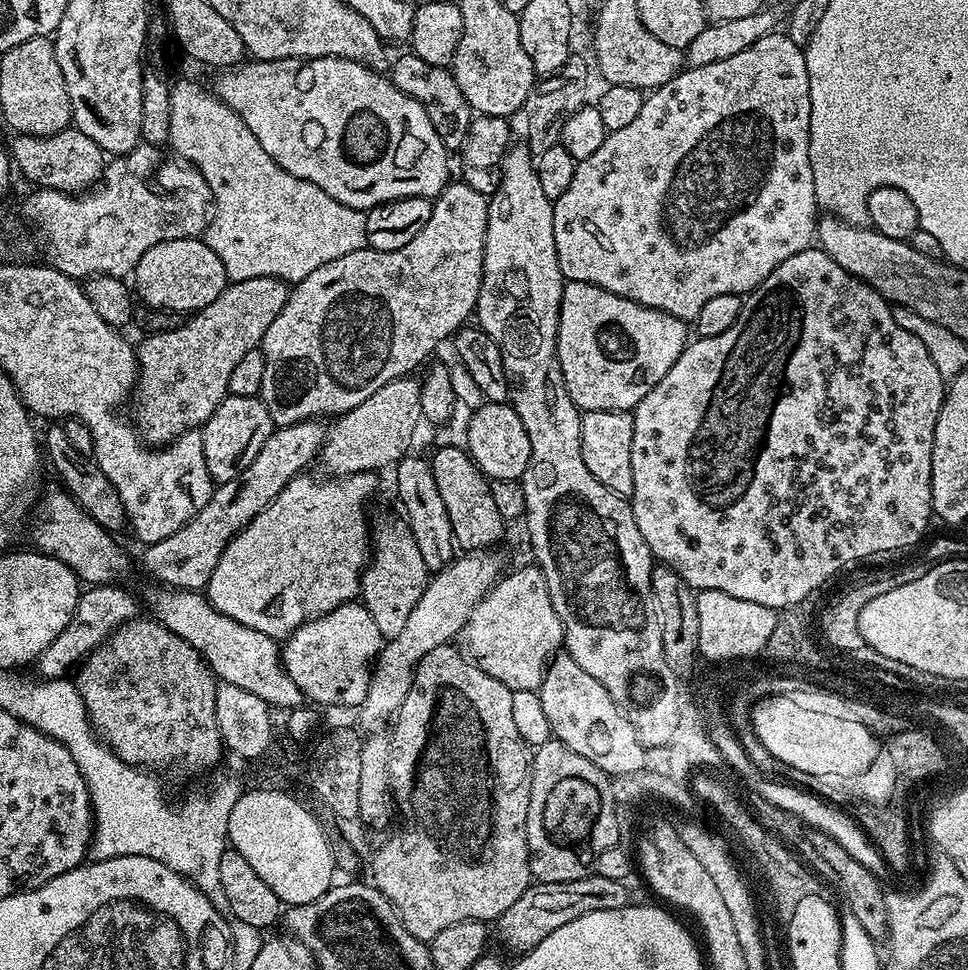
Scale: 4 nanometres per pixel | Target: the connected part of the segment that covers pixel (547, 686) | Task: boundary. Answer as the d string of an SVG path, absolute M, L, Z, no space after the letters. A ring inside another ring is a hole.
M553 655L538 691L542 710L546 710L546 718L550 718L553 737L582 754L582 758L594 762L594 766L607 772L609 777L619 778L628 768L637 769L644 761L644 745L624 724L620 707L612 695L597 680L590 678L572 656Z

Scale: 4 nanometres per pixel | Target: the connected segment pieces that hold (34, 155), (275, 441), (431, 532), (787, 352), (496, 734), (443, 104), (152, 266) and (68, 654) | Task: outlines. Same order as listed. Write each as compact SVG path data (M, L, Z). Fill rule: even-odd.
M75 126L63 128L58 134L49 136L11 137L10 155L15 171L20 172L36 188L49 188L69 194L79 194L100 183L104 174L106 154L94 142L94 138L86 138L82 130Z
M319 419L303 420L297 424L281 424L273 427L270 438L266 438L262 450L254 457L254 462L238 474L238 478L230 478L230 482L216 484L212 490L211 498L170 538L162 538L162 542L147 545L144 551L144 568L157 581L160 586L182 588L185 590L200 590L207 585L212 577L212 571L218 566L218 558L226 550L233 538L247 526L250 521L296 476L305 471L304 468L311 460L315 461L324 447L326 428Z
M415 454L403 456L395 464L396 472L396 496L408 515L406 527L414 542L418 542L418 551L422 554L422 562L430 570L445 568L454 559L454 541L452 539L452 527L450 526L450 514L446 514L446 502L442 502L442 494L438 490L438 482L434 482L432 465Z
M813 246L794 254L794 258L786 258L782 266L778 266L771 274L753 292L747 293L743 297L738 314L738 322L730 326L730 330L725 330L717 336L701 336L693 339L685 347L684 353L676 359L674 366L666 370L662 382L658 382L638 402L632 412L632 421L634 422L634 446L630 446L630 466L634 466L634 490L630 497L634 522L638 522L638 530L642 530L642 538L646 538L646 546L652 551L653 557L661 565L667 566L673 572L678 573L688 584L689 588L705 592L706 590L722 590L722 594L730 594L734 598L742 598L746 602L758 602L767 608L783 610L791 604L800 604L804 599L806 601L813 595L814 585L829 583L833 579L835 572L843 573L847 568L847 562L856 560L864 562L867 556L880 556L883 552L896 552L899 548L912 548L924 536L924 531L928 528L928 519L933 519L932 511L932 451L934 450L934 426L938 422L940 407L944 401L946 391L946 381L942 374L938 374L938 369L934 367L934 361L930 358L926 346L922 346L919 338L914 338L910 330L902 330L898 322L894 322L892 313L893 305L889 304L884 297L872 289L864 281L852 276L830 254L826 254L823 248Z
M451 643L438 646L430 650L420 659L416 672L412 675L412 685L406 694L406 702L402 702L400 711L394 717L392 732L390 731L390 782L396 784L396 788L390 796L400 796L400 808L404 808L404 816L410 821L410 834L400 836L400 840L385 839L385 844L372 856L371 883L386 899L396 908L400 921L414 934L414 938L431 942L446 926L454 926L454 922L466 922L467 920L482 920L494 922L533 883L530 862L528 861L528 835L526 834L526 818L530 806L530 786L532 785L532 758L533 749L518 734L518 730L512 716L510 698L513 691L507 688L498 678L490 678L473 664L459 647Z
M415 54L400 56L391 61L390 79L402 94L414 98L430 114L430 122L434 122L434 130L438 130L438 138L450 150L458 150L464 144L468 133L468 126L473 118L473 111L469 108L466 98L462 98L462 90L454 82L451 71L447 67L439 68Z
M191 236L150 246L150 250L146 250L142 258L138 258L135 280L135 295L140 295L139 299L145 305L187 314L195 314L210 306L210 302L214 302L214 298L218 298L218 294L222 294L222 290L230 283L226 268L222 266L214 250L210 250L210 246L203 239Z
M119 583L98 584L81 591L80 601L62 634L54 638L54 642L41 654L40 659L35 661L34 668L37 668L46 679L52 680L63 672L71 673L79 665L84 657L90 655L95 648L99 648L117 628L123 626L128 620L137 619L136 600L120 588Z

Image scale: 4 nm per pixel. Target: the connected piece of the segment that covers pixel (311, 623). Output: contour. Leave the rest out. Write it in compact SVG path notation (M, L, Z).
M349 602L338 606L334 610L307 620L301 628L295 628L283 641L282 659L284 669L290 674L294 686L298 686L301 697L313 705L333 704L336 708L355 709L366 698L368 683L372 681L372 669L376 663L376 657L380 655L386 638L378 630L374 618L370 618L370 610L363 603Z

